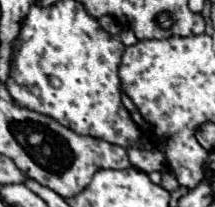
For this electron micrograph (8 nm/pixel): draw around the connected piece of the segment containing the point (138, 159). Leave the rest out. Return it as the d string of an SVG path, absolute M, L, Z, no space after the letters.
M130 148L128 150L128 156L130 156L130 162L138 168L142 168L144 172L154 172L154 170L162 170L166 166L166 156L160 148L154 148L150 152L142 152L142 150L134 150Z

